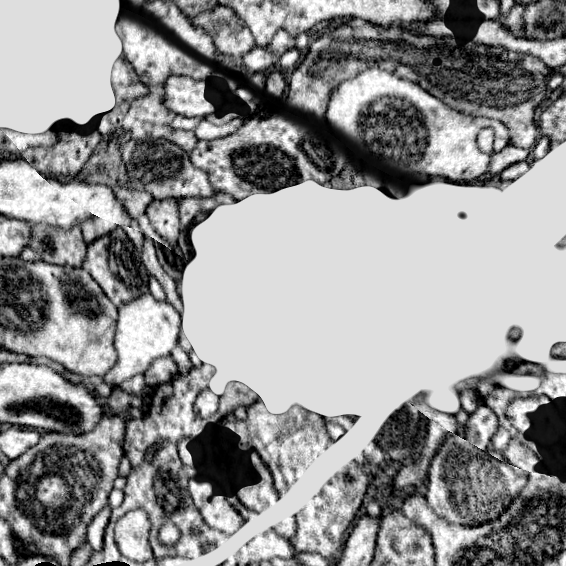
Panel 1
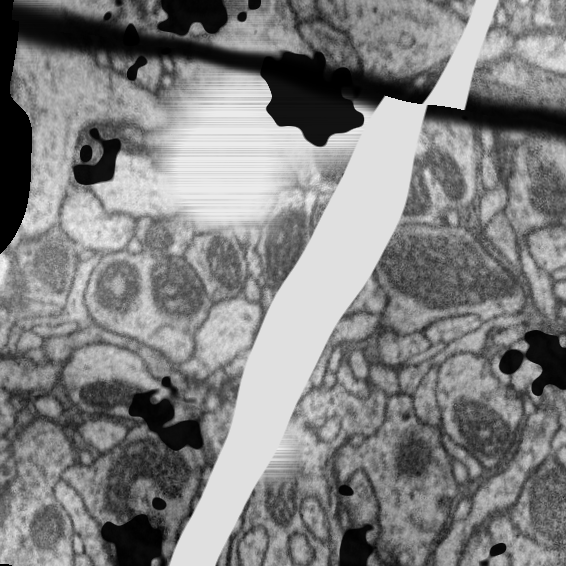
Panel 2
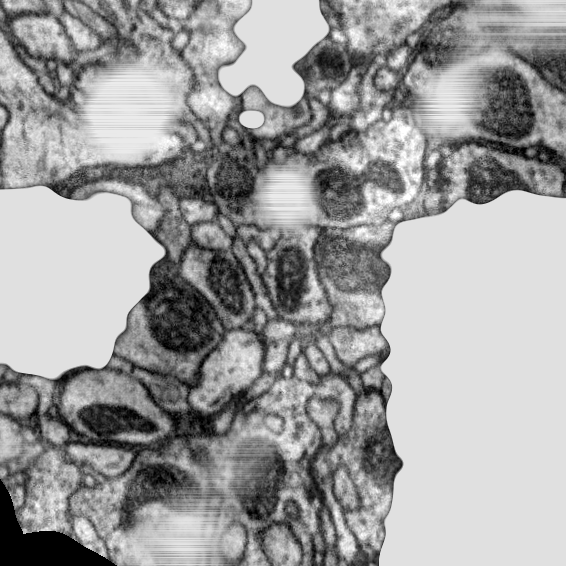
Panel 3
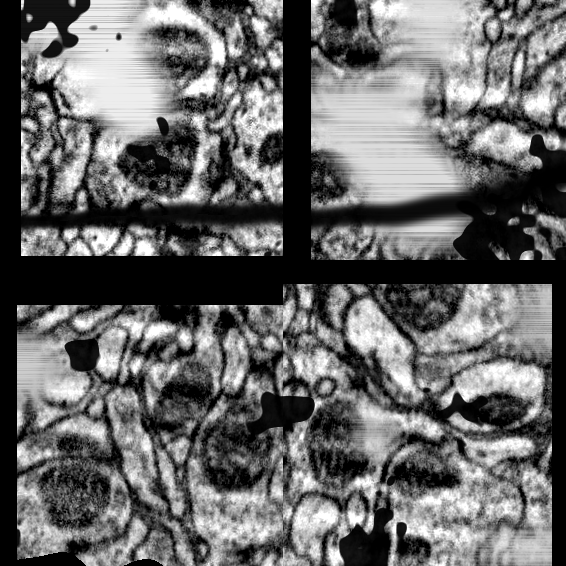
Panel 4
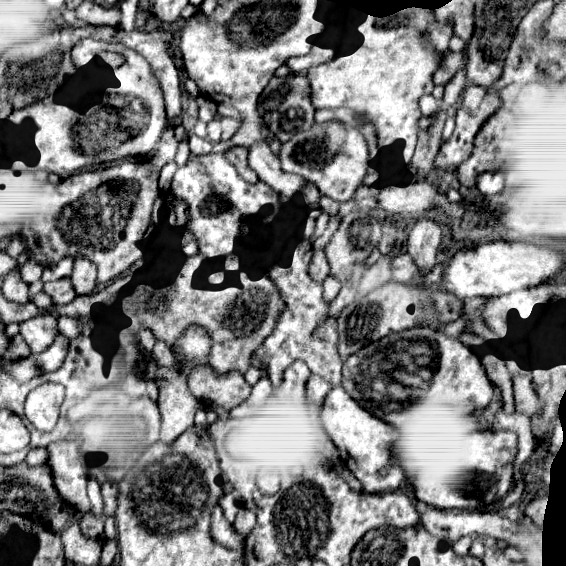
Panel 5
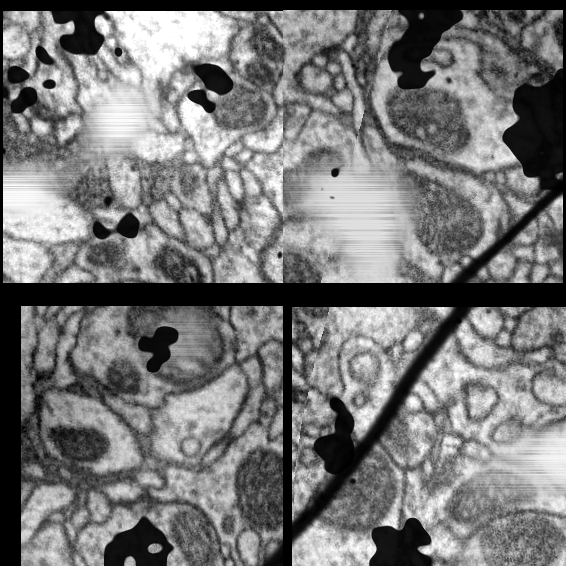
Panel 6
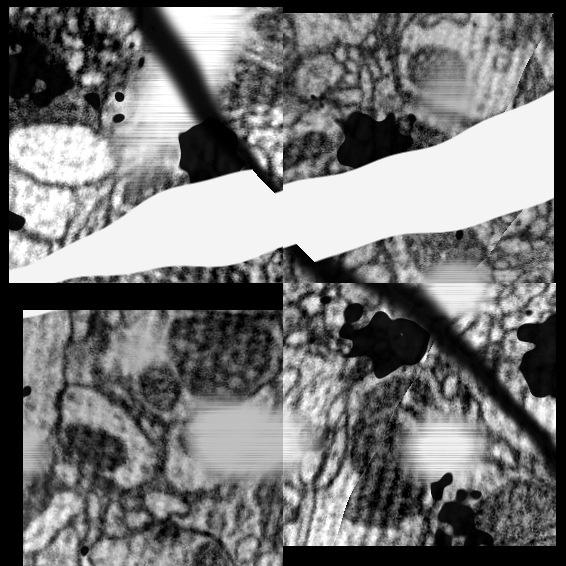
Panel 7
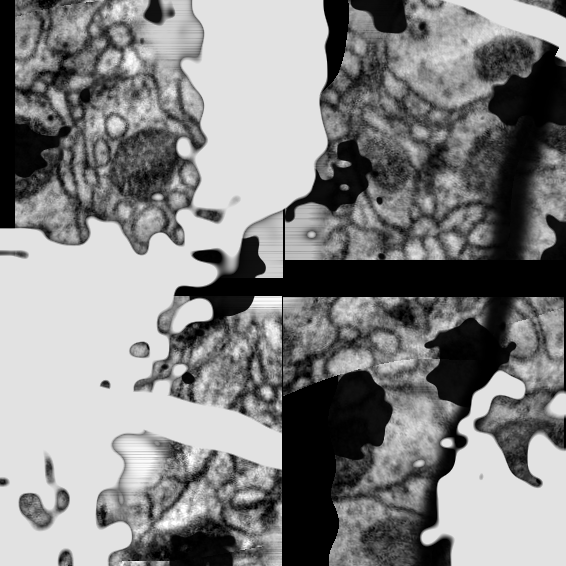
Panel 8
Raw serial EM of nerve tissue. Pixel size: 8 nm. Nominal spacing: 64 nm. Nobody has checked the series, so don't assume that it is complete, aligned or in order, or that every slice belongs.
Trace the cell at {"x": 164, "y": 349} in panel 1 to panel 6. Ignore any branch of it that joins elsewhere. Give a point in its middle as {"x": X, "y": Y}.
{"x": 205, "y": 414}

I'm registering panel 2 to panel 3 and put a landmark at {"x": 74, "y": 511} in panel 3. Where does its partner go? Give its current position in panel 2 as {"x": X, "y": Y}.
{"x": 65, "y": 487}

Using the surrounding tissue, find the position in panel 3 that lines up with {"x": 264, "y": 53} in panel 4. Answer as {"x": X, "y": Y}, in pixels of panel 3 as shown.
{"x": 395, "y": 83}

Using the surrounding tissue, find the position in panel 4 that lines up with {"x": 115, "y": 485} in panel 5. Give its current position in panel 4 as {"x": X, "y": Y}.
{"x": 181, "y": 441}

